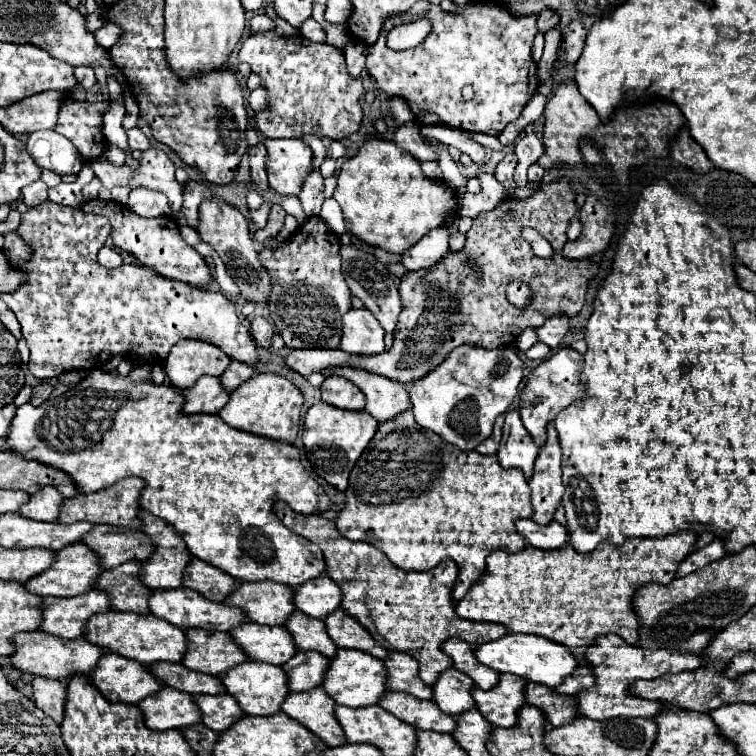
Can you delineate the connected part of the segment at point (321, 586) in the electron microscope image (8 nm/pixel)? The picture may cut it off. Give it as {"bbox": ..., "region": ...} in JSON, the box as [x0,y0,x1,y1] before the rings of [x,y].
{"bbox":[295,575,341,619],"region":[[[321,575],[295,589],[295,607],[305,615],[325,619],[325,615],[341,607],[341,587],[327,575]]]}

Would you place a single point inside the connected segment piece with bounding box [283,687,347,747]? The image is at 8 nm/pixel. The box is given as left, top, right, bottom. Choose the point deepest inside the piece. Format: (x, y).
(314, 709)

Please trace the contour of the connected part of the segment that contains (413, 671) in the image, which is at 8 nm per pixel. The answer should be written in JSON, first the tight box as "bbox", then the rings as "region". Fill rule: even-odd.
{"bbox":[385,651,433,699],"region":[[[391,651],[385,659],[385,667],[389,671],[389,691],[403,691],[417,699],[433,699],[433,687],[421,683],[421,677],[417,675],[417,659],[413,659],[413,655]]]}

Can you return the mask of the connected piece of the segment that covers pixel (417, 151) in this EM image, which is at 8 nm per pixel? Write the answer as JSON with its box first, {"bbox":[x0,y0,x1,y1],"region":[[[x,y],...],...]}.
{"bbox":[393,123,437,161],"region":[[[405,123],[405,125],[401,125],[401,127],[395,131],[393,141],[395,141],[401,149],[409,151],[409,153],[411,153],[415,159],[419,159],[419,161],[435,161],[435,159],[437,159],[437,155],[423,143],[423,139],[421,139],[421,135],[419,135],[419,127],[417,127],[415,123]]]}

